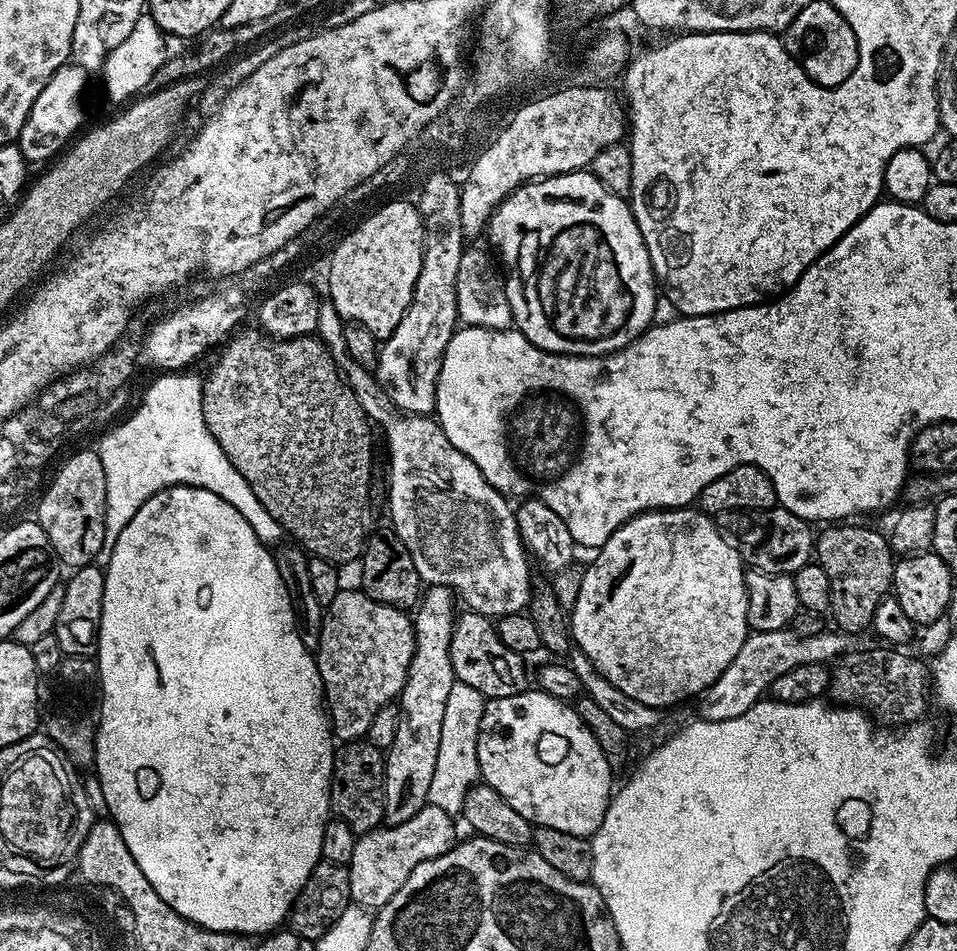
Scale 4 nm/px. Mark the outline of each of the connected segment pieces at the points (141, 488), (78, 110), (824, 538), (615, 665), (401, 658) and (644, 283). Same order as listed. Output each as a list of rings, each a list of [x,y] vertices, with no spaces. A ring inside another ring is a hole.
[[[166,375],[170,376],[158,377],[145,390],[144,401],[137,406],[136,413],[125,424],[106,433],[98,445],[102,470],[106,470],[106,522],[102,550],[98,550],[95,563],[106,566],[110,554],[114,554],[114,542],[118,542],[118,534],[126,530],[126,522],[130,522],[132,514],[154,493],[177,484],[205,488],[210,494],[218,494],[222,502],[230,502],[230,506],[250,522],[263,544],[279,545],[282,537],[279,522],[262,502],[258,502],[258,494],[254,494],[250,482],[234,470],[234,462],[226,458],[222,446],[218,446],[214,434],[210,434],[206,426],[202,414],[203,379],[199,375]]]
[[[69,62],[63,64],[52,75],[50,82],[46,82],[42,94],[34,98],[34,106],[20,131],[18,147],[25,161],[48,159],[51,161],[69,147],[70,141],[81,131],[80,123],[84,120],[84,87],[87,86],[88,80],[90,80],[89,73],[79,64]]]
[[[840,522],[835,526],[828,526],[824,533],[817,535],[814,540],[814,556],[825,570],[830,584],[829,602],[830,615],[836,619],[835,627],[839,631],[857,634],[863,628],[867,629],[874,618],[874,610],[878,610],[878,602],[892,592],[892,575],[896,569],[894,553],[888,544],[887,535],[882,531],[875,532],[872,528],[859,528],[856,522]]]
[[[696,506],[686,508],[662,508],[650,512],[642,512],[632,520],[620,525],[618,530],[595,553],[596,561],[589,568],[583,569],[582,590],[578,593],[578,602],[570,609],[570,636],[577,649],[584,651],[584,656],[597,669],[599,675],[604,676],[622,694],[630,694],[630,698],[638,698],[638,702],[646,702],[646,706],[654,706],[667,710],[671,704],[680,704],[691,696],[699,697],[707,692],[708,687],[719,678],[734,662],[734,654],[742,650],[742,642],[750,634],[748,627],[748,595],[744,574],[746,565],[736,552],[732,541],[716,526],[716,521],[709,513]]]
[[[341,590],[334,602],[326,605],[324,621],[320,627],[320,641],[314,649],[318,674],[322,678],[326,711],[332,725],[332,735],[337,741],[359,741],[367,737],[370,722],[382,706],[393,703],[404,689],[404,683],[414,658],[416,629],[414,620],[407,611],[374,601],[361,590]]]
[[[591,171],[567,172],[557,176],[546,176],[531,183],[521,185],[509,194],[488,220],[486,236],[496,243],[500,251],[503,267],[506,270],[504,292],[508,295],[512,323],[515,331],[522,333],[535,348],[547,352],[557,352],[559,356],[611,356],[613,352],[622,350],[626,345],[632,344],[639,336],[644,335],[652,324],[652,315],[658,295],[656,275],[652,272],[650,254],[646,250],[646,242],[642,238],[642,230],[638,230],[638,222],[632,213],[632,205],[623,196],[615,196],[598,178],[594,178]]]

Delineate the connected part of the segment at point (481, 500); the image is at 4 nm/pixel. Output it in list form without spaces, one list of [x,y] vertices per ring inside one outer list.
[[[331,302],[321,303],[318,310],[318,322],[316,323],[316,332],[318,338],[323,344],[328,347],[328,352],[335,358],[336,363],[342,373],[343,379],[347,380],[350,390],[354,394],[354,398],[358,398],[358,406],[362,406],[362,410],[367,414],[369,421],[375,422],[378,426],[380,423],[381,428],[384,430],[386,444],[388,446],[388,456],[390,458],[390,478],[388,480],[388,506],[390,508],[390,521],[391,527],[394,529],[397,537],[410,554],[416,571],[420,576],[423,583],[427,585],[442,585],[444,588],[449,588],[458,595],[459,601],[469,611],[478,612],[489,618],[499,618],[506,614],[525,611],[531,603],[532,589],[530,590],[530,560],[524,543],[521,542],[520,531],[517,528],[517,518],[513,505],[510,506],[511,501],[501,495],[496,488],[490,486],[485,480],[485,476],[478,466],[475,466],[472,459],[468,458],[456,446],[451,445],[450,440],[442,430],[439,421],[432,416],[409,416],[407,412],[401,412],[396,408],[390,398],[386,398],[386,394],[382,390],[382,386],[376,381],[375,375],[369,369],[364,368],[354,360],[347,352],[346,337],[344,335],[344,328],[346,321],[338,314],[338,310],[334,310]]]

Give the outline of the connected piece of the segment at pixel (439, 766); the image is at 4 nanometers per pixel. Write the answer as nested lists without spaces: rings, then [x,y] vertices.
[[[457,680],[454,686],[450,686],[450,694],[446,698],[446,711],[442,717],[442,738],[438,741],[438,762],[434,766],[434,778],[430,781],[428,795],[428,803],[438,806],[438,810],[444,810],[449,814],[463,813],[466,794],[481,779],[478,766],[478,734],[482,726],[485,703],[485,696],[465,682]]]

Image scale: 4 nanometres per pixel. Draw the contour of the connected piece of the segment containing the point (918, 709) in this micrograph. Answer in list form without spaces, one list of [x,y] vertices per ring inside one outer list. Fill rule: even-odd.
[[[879,647],[873,652],[849,650],[835,661],[836,669],[830,672],[831,699],[837,705],[855,706],[871,714],[881,725],[888,724],[884,726],[907,726],[919,721],[928,708],[928,696],[930,700],[929,665],[916,656],[907,656],[907,651]]]

